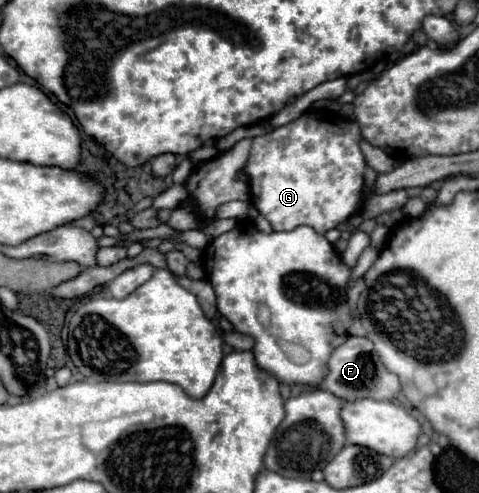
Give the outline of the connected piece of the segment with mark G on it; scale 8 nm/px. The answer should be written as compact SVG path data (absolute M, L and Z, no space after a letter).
M310 113L290 121L266 135L254 137L250 159L246 163L246 173L250 177L252 203L264 215L274 231L292 231L294 227L308 225L318 233L326 233L340 223L348 221L362 207L360 189L364 185L364 155L358 147L360 129L356 121L336 119L322 121L318 117L310 117Z

